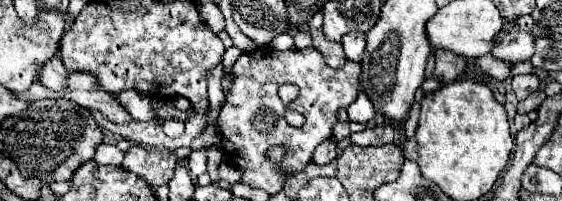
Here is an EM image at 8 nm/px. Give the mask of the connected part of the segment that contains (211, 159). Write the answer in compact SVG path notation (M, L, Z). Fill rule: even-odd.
M210 145L210 147L206 147L206 151L208 151L208 173L210 173L210 177L212 177L212 183L216 183L216 179L218 179L218 173L216 173L216 169L218 169L218 165L222 163L222 151L220 151L220 147L216 147L216 145Z

